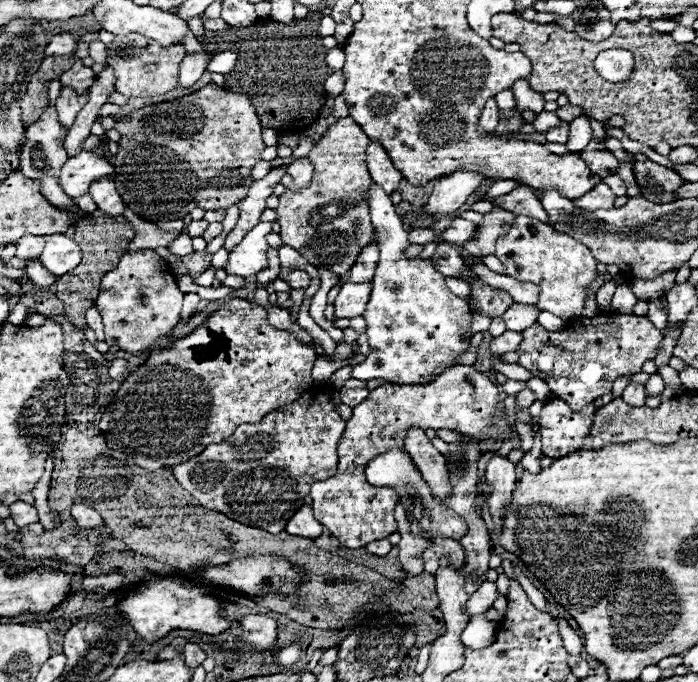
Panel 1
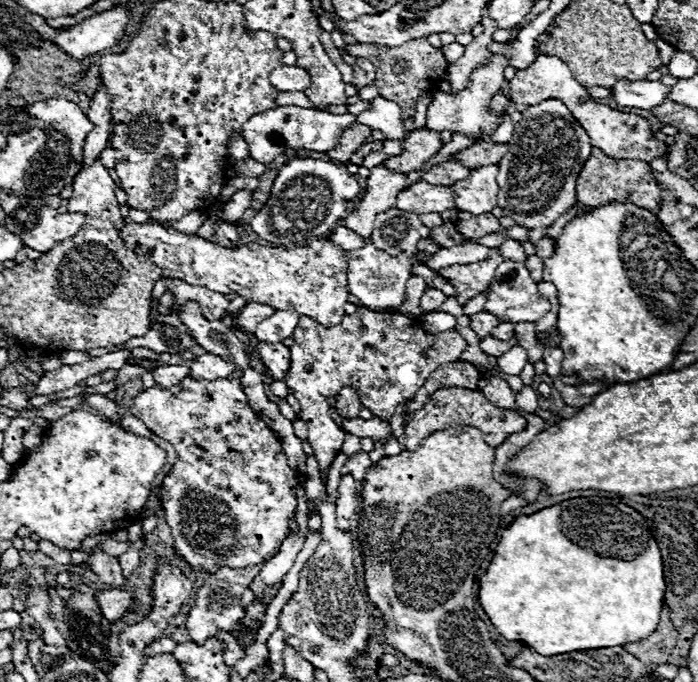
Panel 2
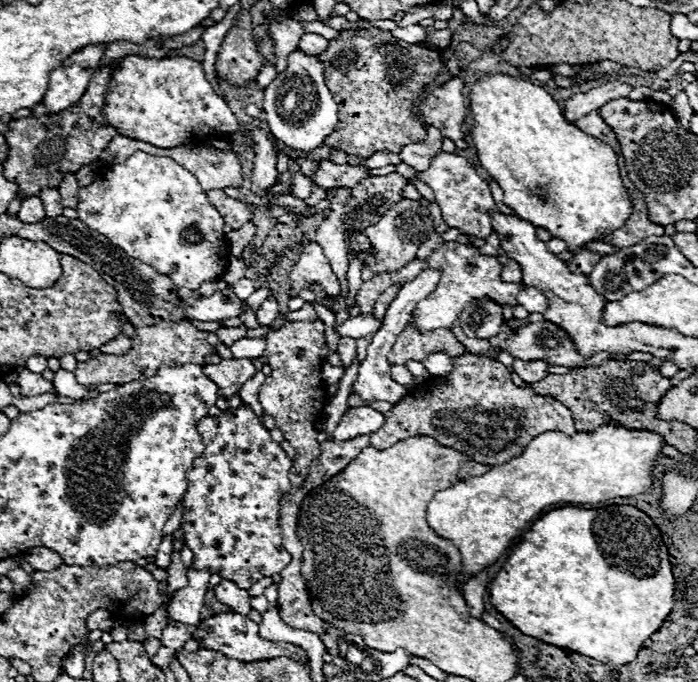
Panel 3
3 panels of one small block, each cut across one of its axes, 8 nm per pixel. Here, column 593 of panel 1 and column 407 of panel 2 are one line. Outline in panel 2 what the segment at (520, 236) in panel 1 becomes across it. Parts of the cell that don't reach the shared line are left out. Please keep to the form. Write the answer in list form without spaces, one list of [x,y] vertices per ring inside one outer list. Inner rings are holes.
[[[368,242],[364,248],[348,250],[348,290],[354,294],[360,304],[372,312],[380,314],[398,314],[404,298],[406,298],[406,282],[412,276],[412,260],[406,252],[390,256],[384,250],[378,250],[372,242]]]

